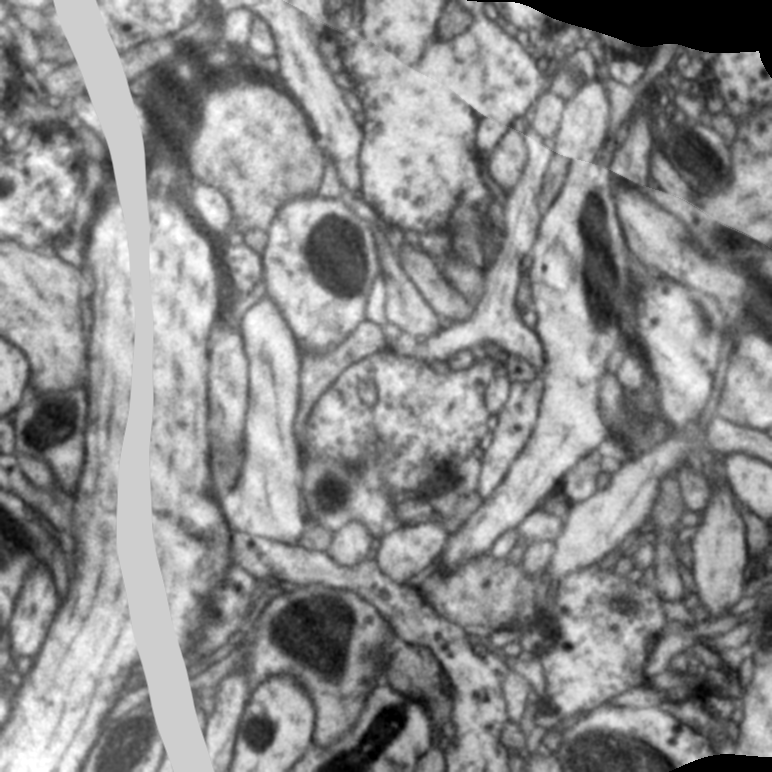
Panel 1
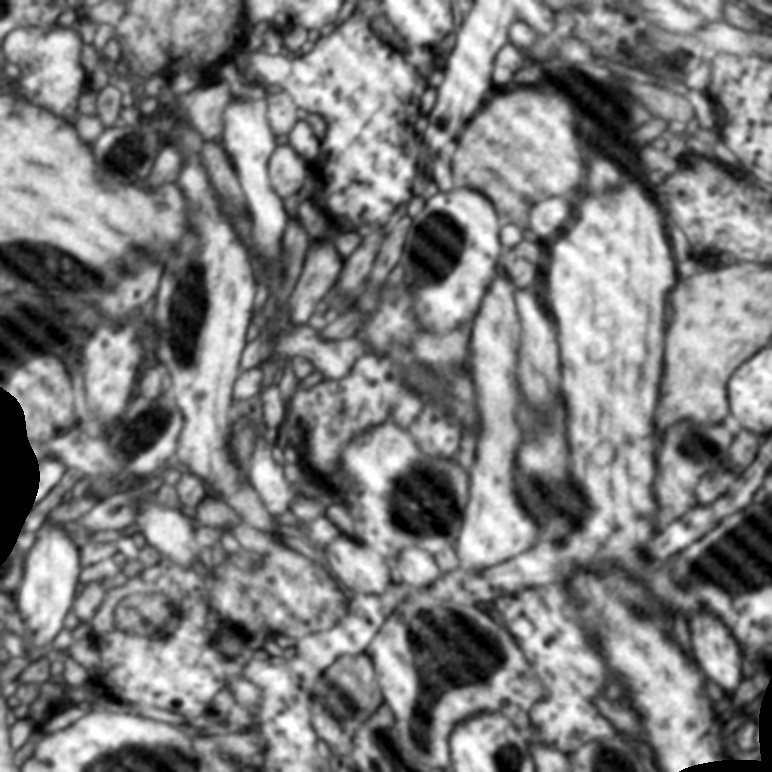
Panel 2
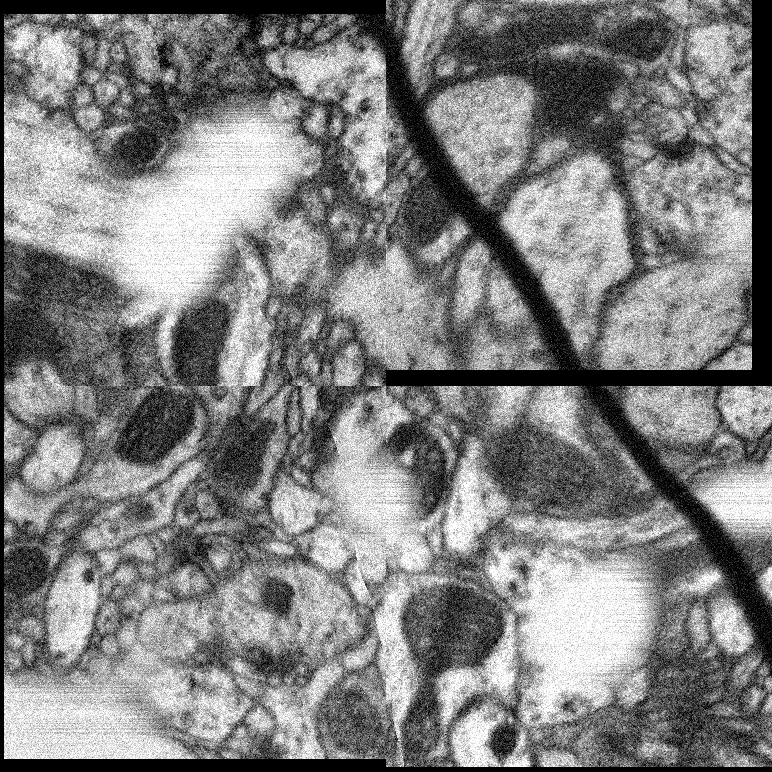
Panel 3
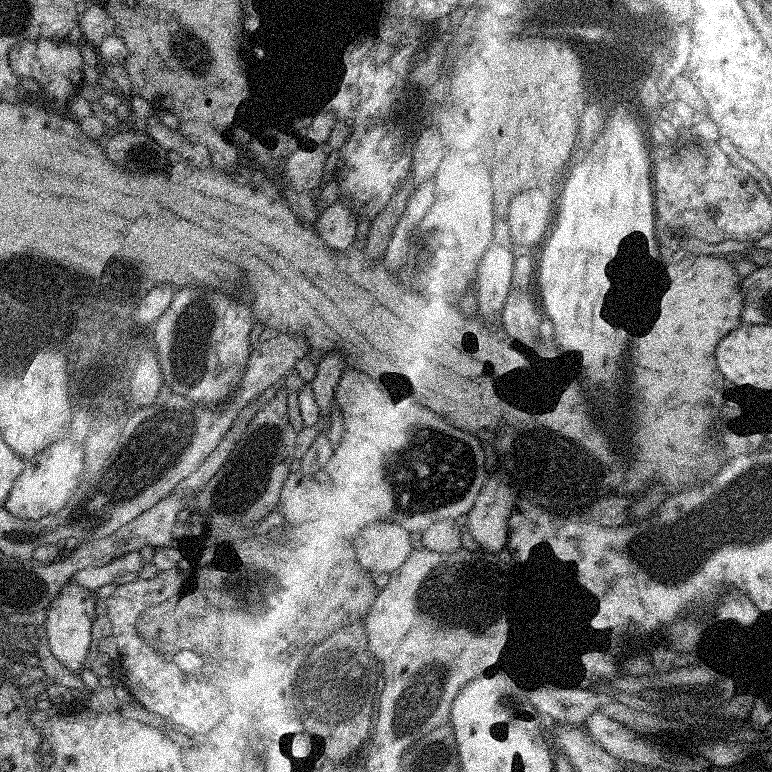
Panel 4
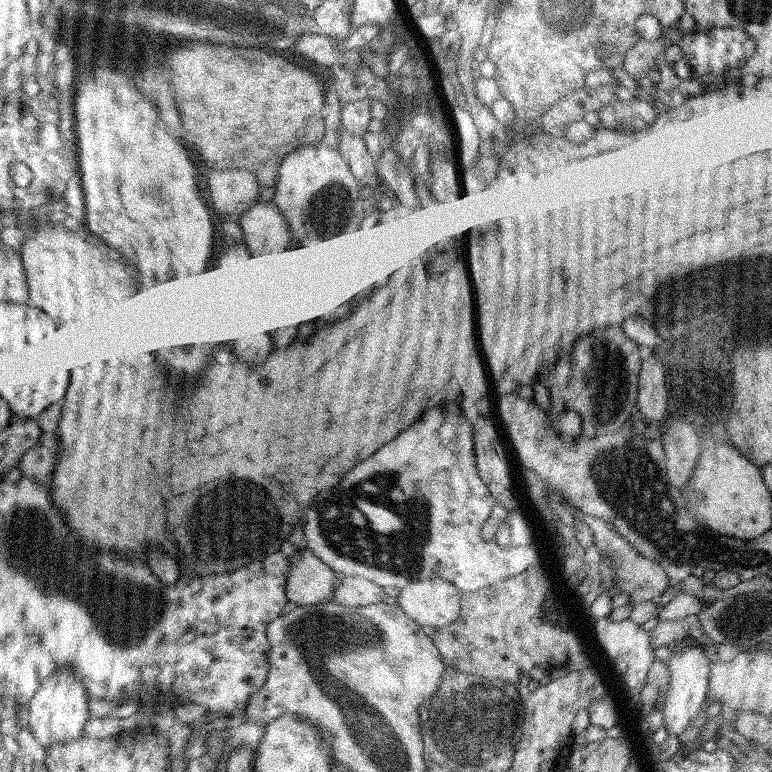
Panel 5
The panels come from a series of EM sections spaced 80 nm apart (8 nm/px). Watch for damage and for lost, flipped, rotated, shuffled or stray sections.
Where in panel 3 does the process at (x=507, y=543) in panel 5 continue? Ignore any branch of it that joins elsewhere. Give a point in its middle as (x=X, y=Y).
(x=295, y=510)

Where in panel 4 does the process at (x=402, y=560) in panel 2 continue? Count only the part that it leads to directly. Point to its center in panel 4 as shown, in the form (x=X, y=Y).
(x=442, y=535)

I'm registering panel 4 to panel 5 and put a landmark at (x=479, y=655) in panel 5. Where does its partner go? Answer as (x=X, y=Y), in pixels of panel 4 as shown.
(x=338, y=613)

